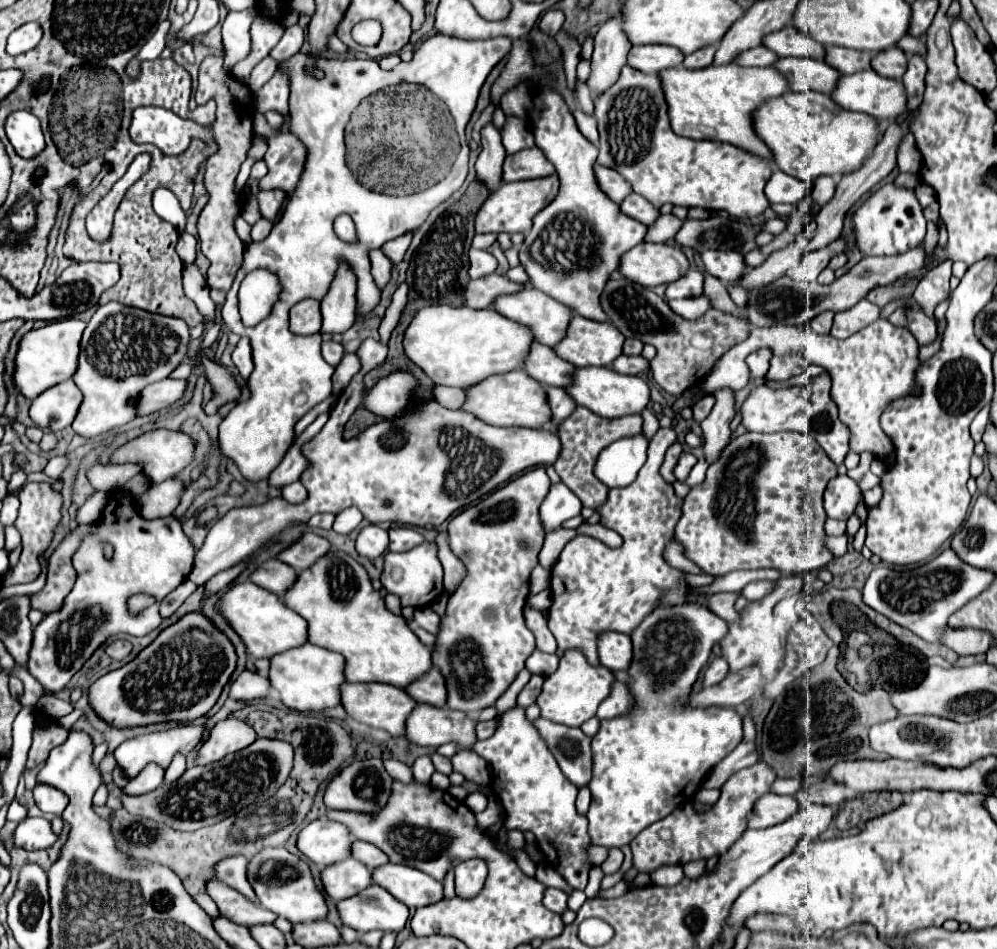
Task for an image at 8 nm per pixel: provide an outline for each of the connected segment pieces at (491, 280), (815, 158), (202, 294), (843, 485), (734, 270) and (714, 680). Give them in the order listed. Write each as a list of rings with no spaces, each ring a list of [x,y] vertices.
[[[491,273],[491,275],[485,275],[483,279],[475,279],[467,285],[465,303],[471,309],[489,309],[491,303],[495,303],[495,299],[499,295],[511,295],[511,293],[519,293],[523,289],[525,289],[525,285],[513,283],[503,275]]]
[[[791,91],[765,101],[755,113],[755,131],[771,147],[775,165],[809,185],[821,175],[841,177],[857,171],[881,137],[879,123],[871,115],[847,111],[829,95],[813,91]]]
[[[193,263],[185,265],[183,269],[183,287],[187,297],[196,304],[199,312],[207,319],[207,325],[215,323],[216,305],[211,301],[210,288]]]
[[[847,475],[829,481],[825,489],[825,511],[831,519],[849,519],[859,503],[865,503],[865,497],[857,481]]]
[[[707,249],[701,253],[705,269],[709,275],[717,277],[723,283],[733,283],[745,273],[745,263],[741,253],[723,251],[723,249]]]
[[[715,657],[715,659],[711,661],[711,665],[707,667],[707,671],[705,671],[705,677],[703,677],[703,687],[713,687],[713,685],[721,683],[721,681],[725,679],[727,671],[729,671],[727,661],[725,661],[725,659],[721,659],[721,657]]]

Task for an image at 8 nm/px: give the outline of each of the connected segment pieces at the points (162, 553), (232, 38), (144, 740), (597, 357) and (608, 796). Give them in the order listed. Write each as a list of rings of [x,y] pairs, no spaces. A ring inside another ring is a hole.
[[[113,491],[99,531],[85,537],[73,555],[77,583],[65,597],[63,609],[45,615],[45,619],[33,629],[33,647],[27,661],[29,673],[47,693],[59,693],[109,635],[125,633],[143,637],[157,629],[163,621],[159,605],[151,605],[133,617],[127,611],[127,599],[133,593],[151,593],[161,603],[189,577],[195,551],[195,545],[183,533],[181,523],[173,515],[147,521],[135,511],[129,495]],[[105,543],[109,543],[115,551],[111,561],[103,557]]]
[[[253,9],[233,13],[223,21],[224,68],[231,71],[237,61],[245,59],[251,53],[251,39],[249,39],[249,23],[253,21]]]
[[[177,723],[175,727],[165,729],[165,731],[153,731],[153,733],[137,735],[137,737],[133,737],[133,739],[125,739],[125,741],[115,749],[117,765],[123,769],[123,773],[125,773],[127,779],[135,779],[149,763],[155,763],[155,765],[167,769],[169,763],[173,761],[173,757],[175,757],[177,753],[181,753],[181,755],[187,757],[197,745],[201,745],[201,741],[203,741],[203,731],[205,731],[205,725],[201,725],[201,723]]]
[[[575,315],[567,337],[555,351],[577,367],[609,367],[621,355],[623,341],[625,337],[613,323],[599,323]]]
[[[685,603],[681,607],[659,607],[631,633],[635,657],[627,673],[633,677],[633,683],[629,687],[637,703],[629,715],[601,721],[601,727],[591,743],[595,765],[589,785],[593,801],[587,819],[593,845],[601,845],[607,849],[623,847],[631,843],[639,835],[639,831],[647,829],[651,823],[667,817],[677,807],[691,803],[711,767],[715,767],[719,759],[725,759],[741,743],[741,715],[735,709],[707,707],[697,711],[679,711],[677,707],[677,689],[691,689],[701,669],[709,661],[713,645],[721,641],[725,633],[727,621],[695,603]]]

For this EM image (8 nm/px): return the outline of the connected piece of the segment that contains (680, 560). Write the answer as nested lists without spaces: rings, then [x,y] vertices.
[[[675,539],[669,543],[665,559],[667,559],[669,565],[673,565],[673,567],[677,567],[677,569],[683,569],[685,573],[687,573],[687,571],[689,571],[689,573],[701,573],[699,567],[697,567],[695,563],[691,563],[691,561],[683,555],[683,549],[679,547],[679,543],[677,543]]]

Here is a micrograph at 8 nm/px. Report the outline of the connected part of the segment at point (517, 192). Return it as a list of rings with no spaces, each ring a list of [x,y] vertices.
[[[543,177],[543,179],[529,179],[529,181],[517,181],[517,183],[503,183],[499,191],[489,195],[489,199],[483,203],[483,207],[477,213],[475,219],[475,231],[477,233],[525,233],[533,227],[533,217],[555,199],[559,193],[559,177]]]

